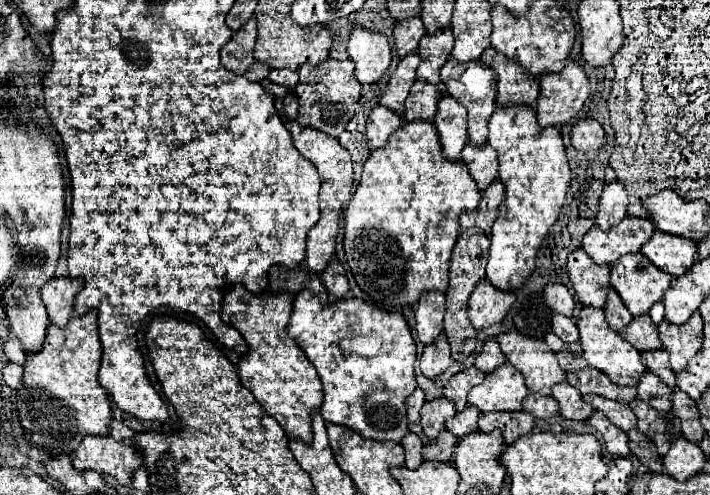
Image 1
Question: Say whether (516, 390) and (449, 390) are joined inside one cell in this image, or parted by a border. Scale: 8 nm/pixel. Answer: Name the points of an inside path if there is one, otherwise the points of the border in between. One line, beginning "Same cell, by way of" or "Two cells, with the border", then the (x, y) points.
Two cells, with the border (467, 404), (467, 396), (470, 392), (470, 389), (472, 389), (472, 387), (475, 387), (476, 385), (480, 385), (480, 383), (484, 381), (485, 374)

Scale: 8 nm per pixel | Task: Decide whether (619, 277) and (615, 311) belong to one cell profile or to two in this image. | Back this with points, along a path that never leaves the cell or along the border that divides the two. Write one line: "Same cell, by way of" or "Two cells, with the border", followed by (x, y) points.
Two cells, with the border (611, 286), (618, 292), (618, 295), (620, 295), (620, 297), (622, 298), (624, 305), (626, 305), (628, 311), (630, 311), (630, 313), (633, 316)

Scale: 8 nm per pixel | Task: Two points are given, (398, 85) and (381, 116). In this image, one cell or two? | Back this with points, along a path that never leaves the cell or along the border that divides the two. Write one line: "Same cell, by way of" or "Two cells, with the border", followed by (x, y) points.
Two cells, with the border (380, 104), (385, 105), (390, 109), (393, 109), (402, 117)

